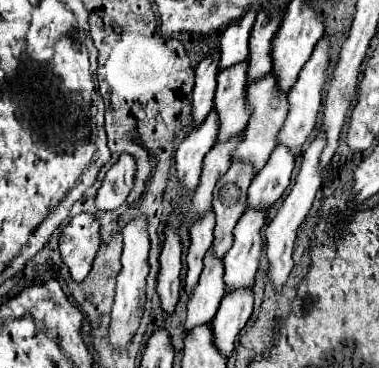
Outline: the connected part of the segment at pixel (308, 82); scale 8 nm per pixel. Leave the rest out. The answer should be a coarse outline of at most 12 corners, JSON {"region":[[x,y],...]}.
{"region":[[328,39],[314,47],[288,93],[278,145],[296,151],[316,125]]}

